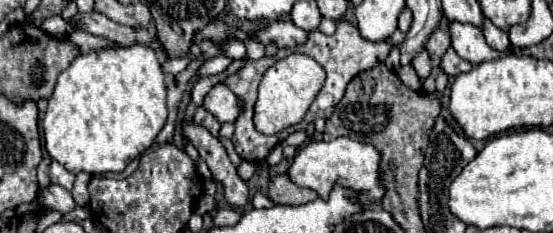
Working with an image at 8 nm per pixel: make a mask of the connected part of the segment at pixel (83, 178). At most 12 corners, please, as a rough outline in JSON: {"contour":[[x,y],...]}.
{"contour":[[79,173],[71,195],[79,207],[89,205],[89,173]]}

